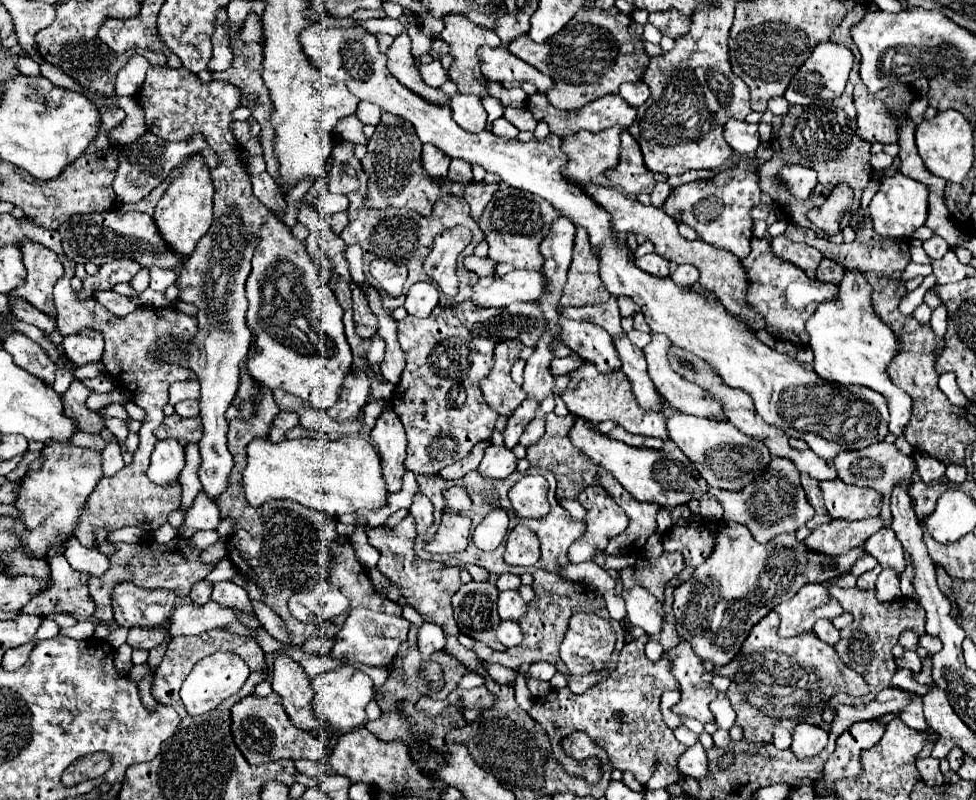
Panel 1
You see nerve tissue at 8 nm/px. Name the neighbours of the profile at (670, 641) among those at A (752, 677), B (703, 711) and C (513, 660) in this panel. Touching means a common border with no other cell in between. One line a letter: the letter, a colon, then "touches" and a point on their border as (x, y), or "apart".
A: apart
B: touches (673, 646)
C: apart

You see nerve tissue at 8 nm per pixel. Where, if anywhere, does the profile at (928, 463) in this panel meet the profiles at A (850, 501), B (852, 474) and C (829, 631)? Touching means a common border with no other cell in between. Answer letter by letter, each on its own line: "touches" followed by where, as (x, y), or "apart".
A: apart
B: touches (914, 462)
C: apart

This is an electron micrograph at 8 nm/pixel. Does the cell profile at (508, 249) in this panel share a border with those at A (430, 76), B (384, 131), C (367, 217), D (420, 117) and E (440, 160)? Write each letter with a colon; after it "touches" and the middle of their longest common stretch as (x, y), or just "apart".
A: apart
B: touches (488, 202)
C: touches (480, 230)
D: touches (534, 194)
E: apart

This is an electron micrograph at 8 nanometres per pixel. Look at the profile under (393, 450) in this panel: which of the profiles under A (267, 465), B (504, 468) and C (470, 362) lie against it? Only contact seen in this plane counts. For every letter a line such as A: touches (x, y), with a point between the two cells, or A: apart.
A: touches (380, 463)
B: apart
C: touches (405, 435)

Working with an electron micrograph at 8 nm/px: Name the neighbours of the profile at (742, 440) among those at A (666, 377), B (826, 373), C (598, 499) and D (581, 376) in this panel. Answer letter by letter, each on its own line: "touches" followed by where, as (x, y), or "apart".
A: touches (690, 414)
B: apart
C: apart
D: touches (665, 425)

